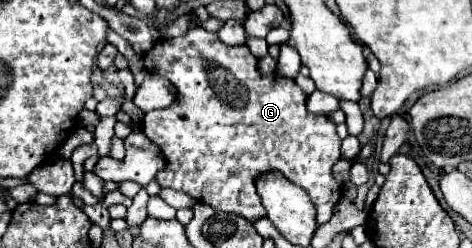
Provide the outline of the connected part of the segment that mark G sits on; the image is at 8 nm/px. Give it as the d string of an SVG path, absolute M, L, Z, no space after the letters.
M195 23L181 37L157 41L143 55L143 63L149 73L167 77L177 87L177 101L167 109L145 113L141 123L145 135L161 149L167 161L165 169L155 177L159 185L183 191L193 199L211 205L215 211L237 213L255 221L265 215L255 191L255 177L263 171L281 171L291 183L309 193L319 225L331 219L333 207L343 195L341 185L331 173L331 167L341 159L341 139L335 133L335 123L327 121L325 115L313 115L307 111L307 95L293 79L279 73L261 77L257 73L257 57L247 45L229 47L221 43L215 33L209 33Z

